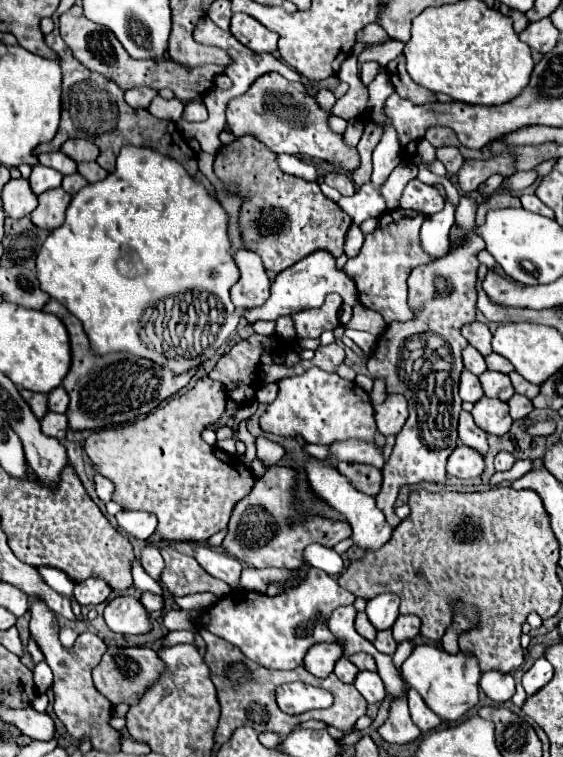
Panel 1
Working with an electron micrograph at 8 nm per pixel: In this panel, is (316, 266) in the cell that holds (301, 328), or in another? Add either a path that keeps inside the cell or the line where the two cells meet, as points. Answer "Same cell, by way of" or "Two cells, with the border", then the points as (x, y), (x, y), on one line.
Two cells, with the border (292, 316), (300, 313), (302, 310), (320, 308), (325, 302), (325, 297), (331, 293), (339, 294), (343, 298), (343, 303)

